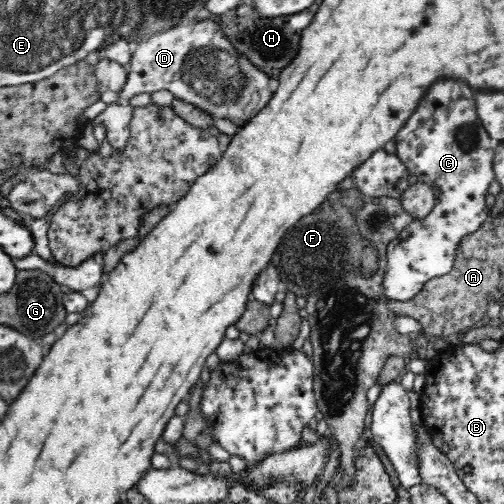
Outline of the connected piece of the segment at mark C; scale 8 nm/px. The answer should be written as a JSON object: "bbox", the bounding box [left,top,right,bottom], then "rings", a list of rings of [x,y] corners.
{"bbox":[383,82,495,300],"rings":[[[436,82],[428,94],[420,98],[415,112],[408,118],[399,134],[393,139],[396,143],[396,156],[407,167],[411,175],[418,177],[418,183],[434,183],[442,190],[440,202],[422,220],[414,220],[387,246],[386,266],[384,267],[383,292],[385,298],[410,300],[434,278],[449,274],[455,262],[457,246],[465,236],[477,231],[490,216],[486,205],[488,187],[495,180],[493,159],[495,141],[488,135],[476,110],[474,92],[464,82]]]}

